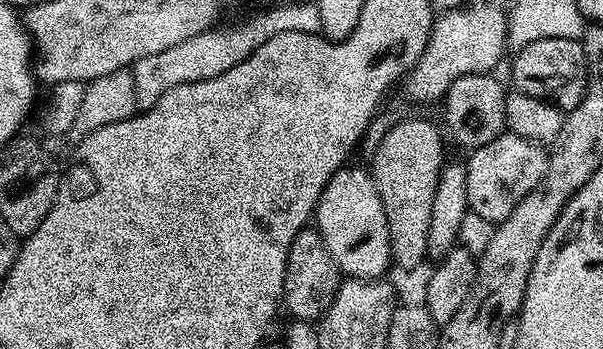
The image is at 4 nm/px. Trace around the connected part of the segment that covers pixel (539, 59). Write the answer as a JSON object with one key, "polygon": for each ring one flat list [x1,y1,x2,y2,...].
{"polygon":[[543,38,520,49,513,60,513,85,519,92,550,100,562,110,579,106,587,86,587,62,580,39]]}

